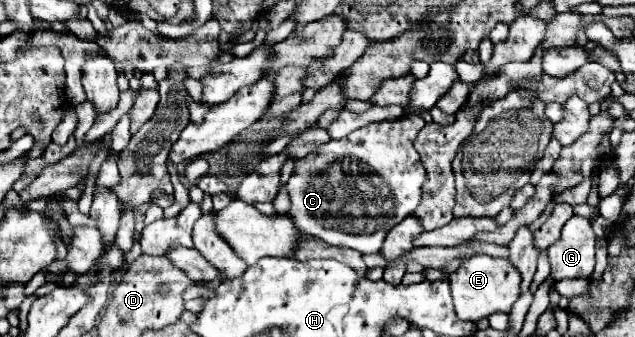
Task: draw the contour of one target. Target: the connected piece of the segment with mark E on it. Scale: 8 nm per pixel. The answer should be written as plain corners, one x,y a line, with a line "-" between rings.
477,254
469,260
465,260
451,276
449,284
453,290
453,302
457,308
457,314
461,320
483,320
489,318
495,312
509,314
517,298
521,296
521,274
517,268
505,260
489,258
485,254

